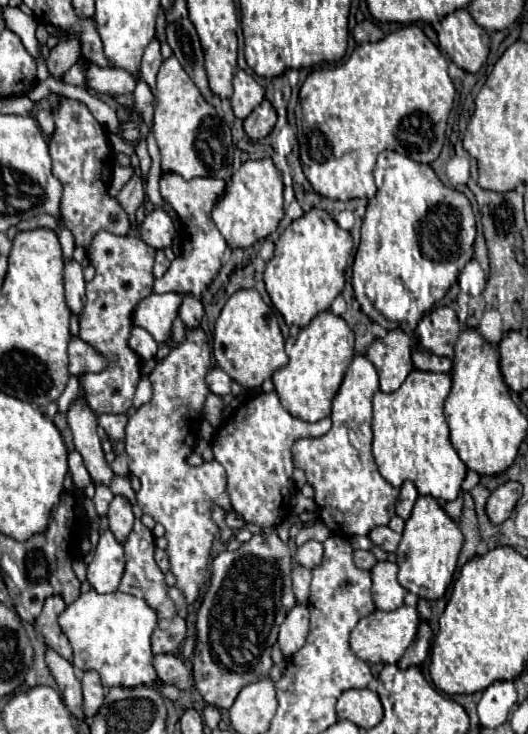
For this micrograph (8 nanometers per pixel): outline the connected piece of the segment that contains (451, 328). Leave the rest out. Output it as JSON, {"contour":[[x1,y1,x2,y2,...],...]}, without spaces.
{"contour":[[435,307,423,315,415,329,415,345,431,351,439,357,453,359,453,347,457,343,461,325,451,307]]}

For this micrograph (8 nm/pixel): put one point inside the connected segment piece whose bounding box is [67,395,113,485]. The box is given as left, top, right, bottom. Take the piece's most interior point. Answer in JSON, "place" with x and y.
{"place":[83,423]}

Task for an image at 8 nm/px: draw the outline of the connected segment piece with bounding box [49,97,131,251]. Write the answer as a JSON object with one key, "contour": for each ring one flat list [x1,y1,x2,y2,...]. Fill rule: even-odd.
{"contour":[[61,97,53,109,55,131,51,135,49,151,53,157,53,175,63,185,61,221,73,233,75,245,89,249,99,231,113,235,127,235,131,221,121,203,107,193,113,177,113,149,107,141,107,129,91,115,85,103]]}

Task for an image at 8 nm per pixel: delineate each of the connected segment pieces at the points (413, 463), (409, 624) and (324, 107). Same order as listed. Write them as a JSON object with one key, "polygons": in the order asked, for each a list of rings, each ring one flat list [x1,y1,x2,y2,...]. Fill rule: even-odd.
{"polygons":[[[413,369,397,391,377,391,373,397,373,455,379,473,395,489,409,479,415,483,419,495,431,495,443,503,459,495,467,473,465,463,449,441,449,427,443,415,443,403,449,391,451,377,447,373]],[[401,605,395,611,373,611,363,617,357,627,351,631,351,649,353,653,367,663,397,663,409,643,415,639,419,627,419,613,415,607]],[[403,25,397,31,393,31,387,37,383,37,381,41,361,43,345,63,341,63,337,67,321,67,321,69,315,69,315,71,311,71,307,75,305,83,301,85,298,100,299,105,295,109,295,115,297,115,297,135,299,135,299,161,303,165,305,177,309,179,309,183,313,185,313,189,319,195,329,197,329,199,349,201,349,199,357,199,357,197,367,197,367,199,375,197,373,169,375,169,375,163,377,163,377,157,381,151,391,149,391,151,403,153,409,159,419,161,419,163,433,163,439,157,441,147,443,147,443,141,445,141,445,127,447,127,449,111,453,107,453,99,455,99,455,87,453,87,451,77,447,75,447,59,433,45,433,41,423,33,421,27,417,27,417,25]]]}

